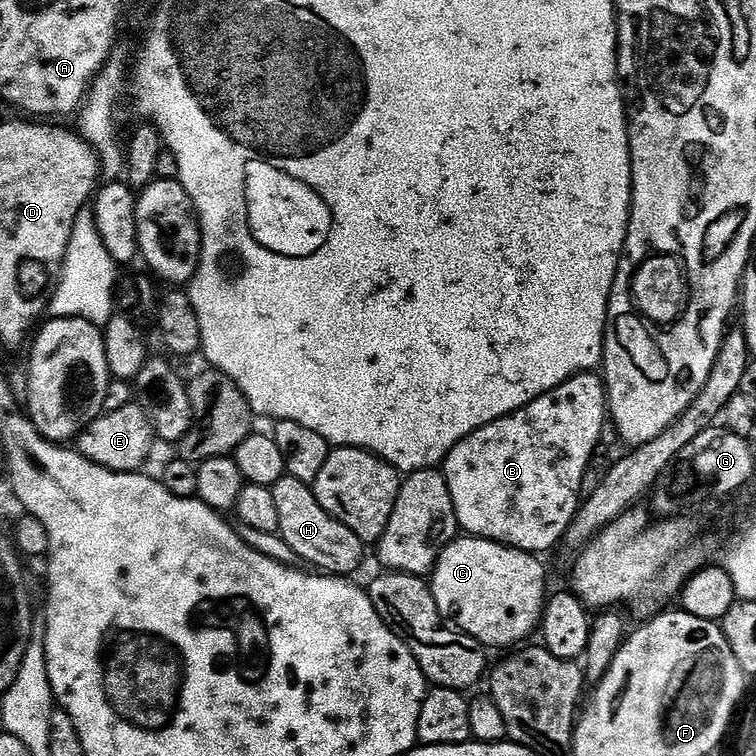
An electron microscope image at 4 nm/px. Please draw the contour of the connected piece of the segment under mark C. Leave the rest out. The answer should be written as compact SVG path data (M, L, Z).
M461 535L442 550L436 567L430 573L432 597L438 610L449 624L470 634L489 650L508 648L511 644L523 645L528 635L535 633L544 619L544 605L550 595L548 572L539 555L498 544L494 540L482 540L478 536Z

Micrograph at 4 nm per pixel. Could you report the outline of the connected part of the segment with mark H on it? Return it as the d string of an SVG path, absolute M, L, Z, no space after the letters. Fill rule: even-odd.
M285 475L277 484L271 485L274 502L278 505L278 526L280 537L290 545L305 565L330 576L351 577L364 564L365 541L350 530L338 518L334 518L318 502L315 491L306 482Z

